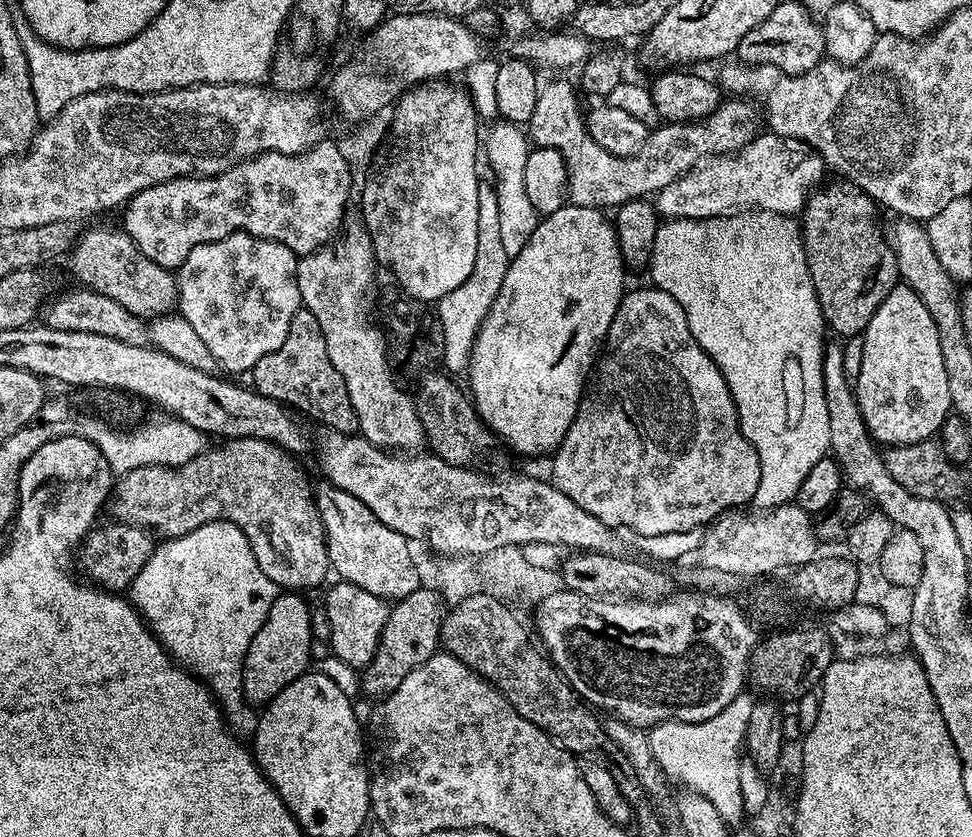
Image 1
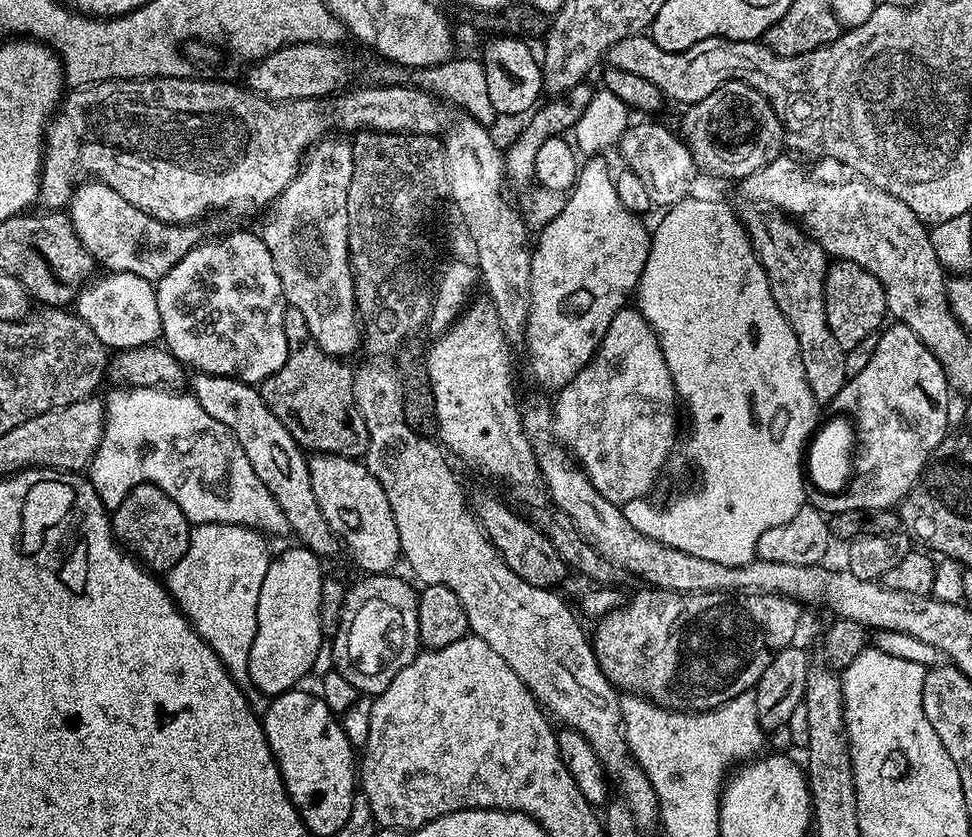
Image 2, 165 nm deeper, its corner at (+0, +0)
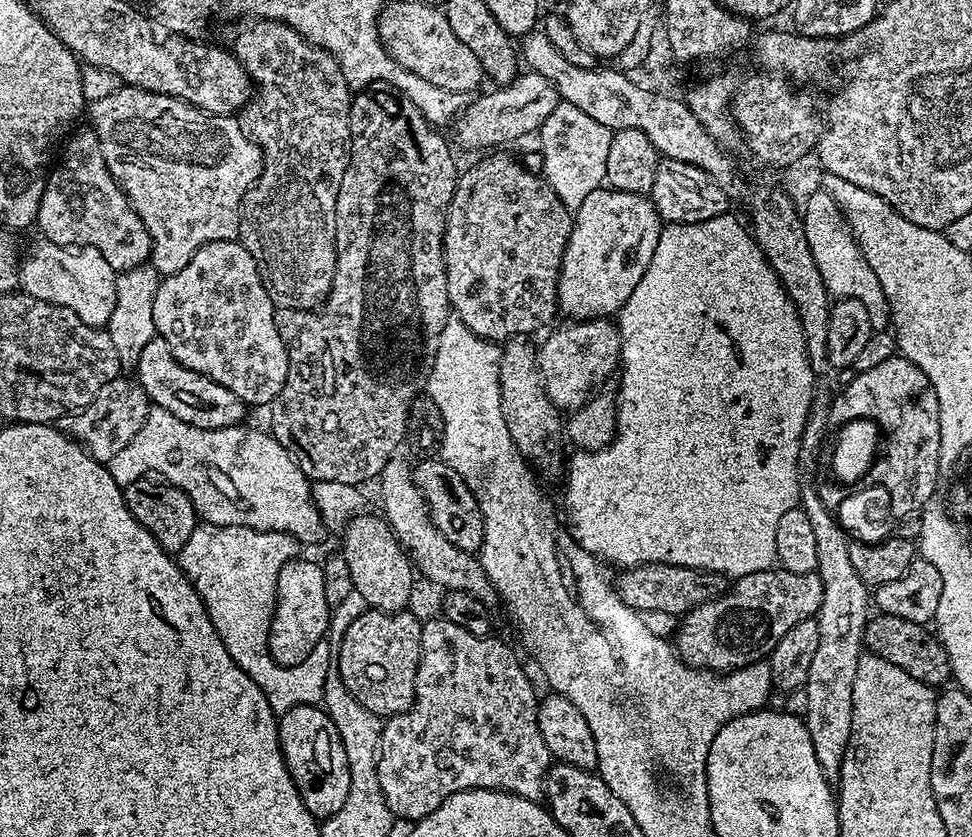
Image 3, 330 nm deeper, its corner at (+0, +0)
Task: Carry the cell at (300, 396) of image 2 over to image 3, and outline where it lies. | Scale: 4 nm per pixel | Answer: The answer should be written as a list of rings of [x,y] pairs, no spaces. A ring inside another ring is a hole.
[[[373,86],[367,90],[360,90],[352,97],[352,105],[350,106],[350,118],[348,119],[350,126],[351,144],[348,145],[348,165],[346,166],[346,174],[342,174],[342,186],[338,186],[338,202],[336,203],[336,265],[334,266],[334,282],[330,286],[330,294],[324,299],[323,304],[319,308],[276,308],[276,317],[274,318],[274,326],[278,326],[278,334],[282,338],[282,342],[286,346],[286,354],[288,355],[288,373],[286,374],[286,382],[282,386],[282,390],[276,399],[270,405],[272,411],[272,425],[270,431],[280,445],[287,450],[290,455],[296,459],[298,466],[303,470],[309,481],[321,480],[322,482],[342,482],[355,486],[364,486],[367,480],[375,481],[379,477],[380,471],[386,466],[388,460],[393,459],[397,455],[396,447],[399,444],[405,443],[408,434],[408,415],[410,414],[410,406],[413,400],[418,395],[415,380],[425,375],[426,369],[429,367],[430,361],[435,354],[436,343],[438,342],[439,334],[446,321],[450,318],[450,305],[448,302],[448,291],[446,290],[446,270],[444,269],[444,227],[446,226],[446,214],[450,202],[454,198],[454,190],[458,179],[458,167],[456,168],[456,160],[452,157],[453,145],[443,140],[439,136],[437,129],[428,123],[428,119],[418,110],[418,106],[414,106],[414,102],[410,98],[400,95],[395,90],[389,90],[384,86]]]

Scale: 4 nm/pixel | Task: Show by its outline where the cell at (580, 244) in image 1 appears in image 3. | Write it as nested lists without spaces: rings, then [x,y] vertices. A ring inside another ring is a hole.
[[[607,186],[589,190],[582,202],[574,208],[570,242],[566,242],[566,254],[562,258],[556,291],[559,311],[563,315],[565,312],[567,319],[572,322],[615,317],[626,298],[634,294],[634,286],[638,286],[638,282],[642,282],[648,273],[654,250],[658,250],[662,243],[660,228],[660,215],[647,195],[620,192],[617,188]]]

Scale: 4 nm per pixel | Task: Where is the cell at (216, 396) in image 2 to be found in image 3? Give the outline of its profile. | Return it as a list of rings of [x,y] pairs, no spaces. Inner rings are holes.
[[[156,335],[146,342],[138,362],[134,366],[135,379],[142,386],[149,401],[162,410],[170,410],[174,418],[182,418],[190,426],[199,428],[229,428],[243,421],[246,406],[231,390],[218,382],[182,366],[174,358],[170,346],[161,336]]]

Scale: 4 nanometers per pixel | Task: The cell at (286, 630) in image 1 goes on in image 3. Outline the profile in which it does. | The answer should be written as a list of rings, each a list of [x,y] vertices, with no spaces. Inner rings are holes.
[[[297,558],[286,562],[278,574],[276,609],[270,622],[268,649],[282,666],[298,666],[313,659],[312,651],[328,634],[330,609],[326,602],[326,589],[322,587],[322,570],[317,561]]]

